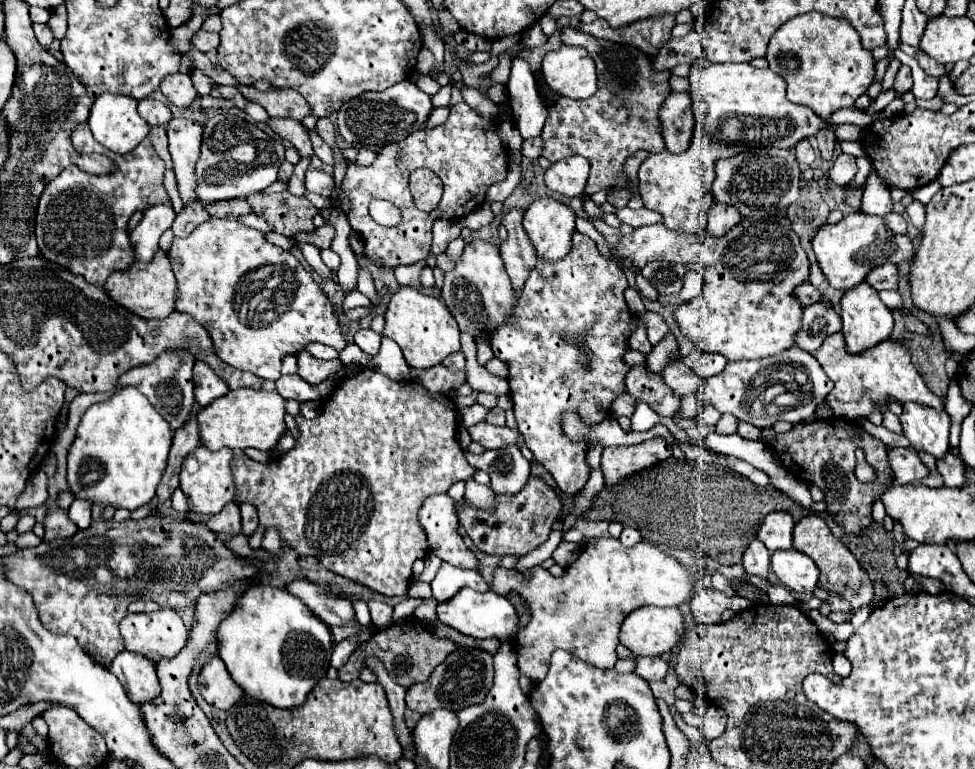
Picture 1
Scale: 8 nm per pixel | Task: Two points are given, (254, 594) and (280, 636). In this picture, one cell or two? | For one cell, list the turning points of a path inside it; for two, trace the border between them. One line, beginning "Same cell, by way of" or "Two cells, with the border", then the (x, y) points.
Same cell, by way of (281, 635)

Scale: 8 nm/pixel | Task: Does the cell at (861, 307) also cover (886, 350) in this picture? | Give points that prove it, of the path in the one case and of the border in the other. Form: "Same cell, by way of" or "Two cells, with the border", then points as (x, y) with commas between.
Two cells, with the border (842, 332), (845, 338), (846, 350), (851, 355), (860, 355), (867, 351), (867, 349), (878, 345), (881, 341), (889, 339)

